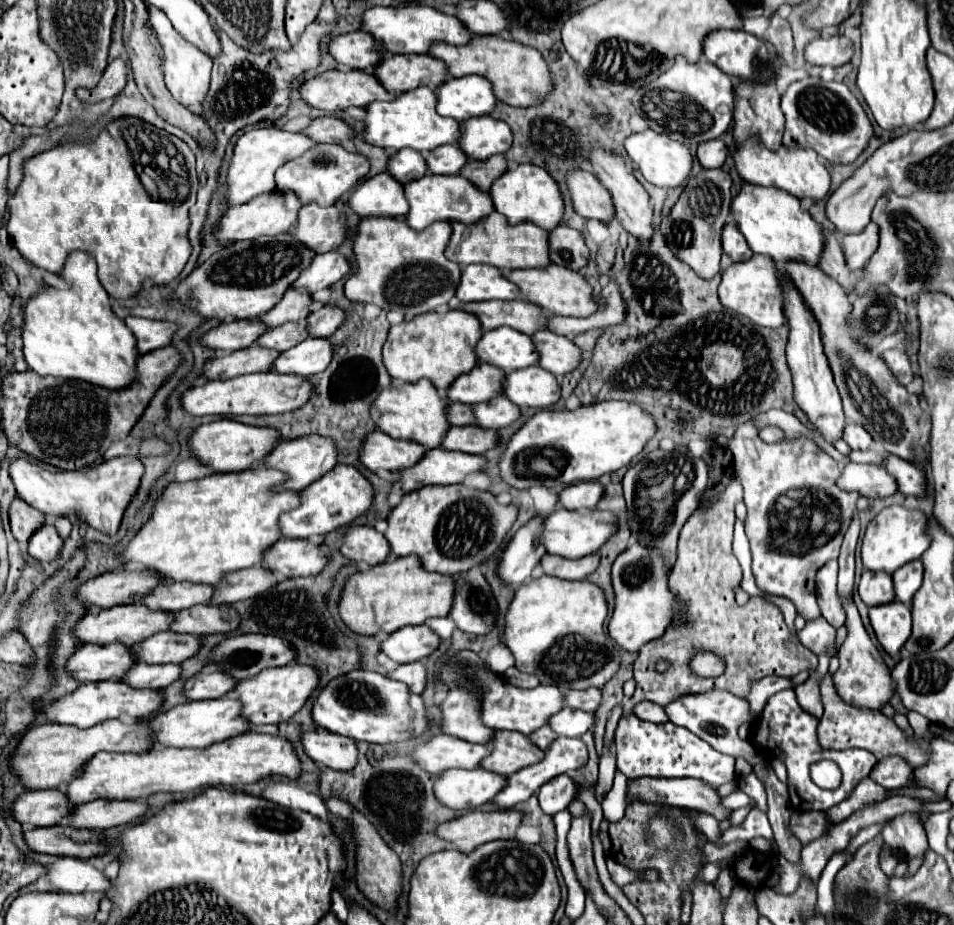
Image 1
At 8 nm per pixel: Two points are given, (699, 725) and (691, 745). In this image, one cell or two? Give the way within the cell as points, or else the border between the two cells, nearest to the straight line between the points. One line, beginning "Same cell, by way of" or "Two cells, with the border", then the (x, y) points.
Two cells, with the border (669, 720), (674, 725), (685, 727), (694, 735), (700, 737), (700, 739), (707, 741), (716, 751), (731, 755), (733, 760)

